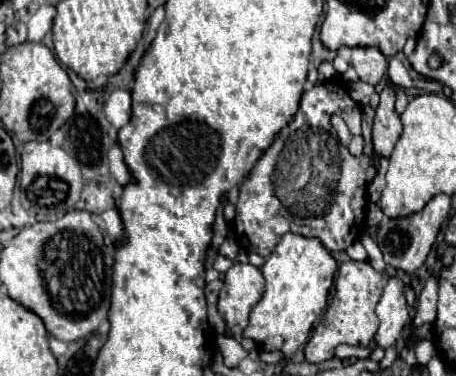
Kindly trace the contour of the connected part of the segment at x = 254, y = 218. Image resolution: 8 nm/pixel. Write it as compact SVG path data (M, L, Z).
M316 85L302 95L300 109L256 161L244 183L240 185L240 197L236 203L236 233L243 247L252 253L266 257L266 249L280 241L284 233L296 233L304 237L316 237L328 251L342 251L354 243L352 225L356 215L366 205L366 185L372 177L370 161L362 161L350 169L344 177L344 189L340 189L340 165L342 159L350 159L340 145L336 131L330 125L330 117L344 117L352 133L360 133L360 107L348 95Z

